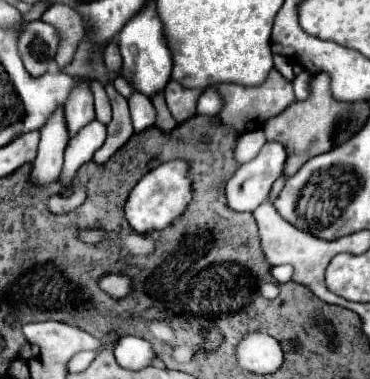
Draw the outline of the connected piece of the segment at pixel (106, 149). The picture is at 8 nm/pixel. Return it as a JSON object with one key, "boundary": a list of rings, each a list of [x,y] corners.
{"boundary":[[[112,84],[106,86],[106,94],[110,96],[114,118],[112,118],[112,122],[108,124],[108,136],[106,136],[106,142],[94,152],[94,158],[92,158],[92,160],[94,160],[96,164],[104,164],[104,162],[106,162],[106,160],[108,160],[120,146],[124,146],[126,140],[134,134],[126,98],[122,98],[122,96],[112,88]]]}

